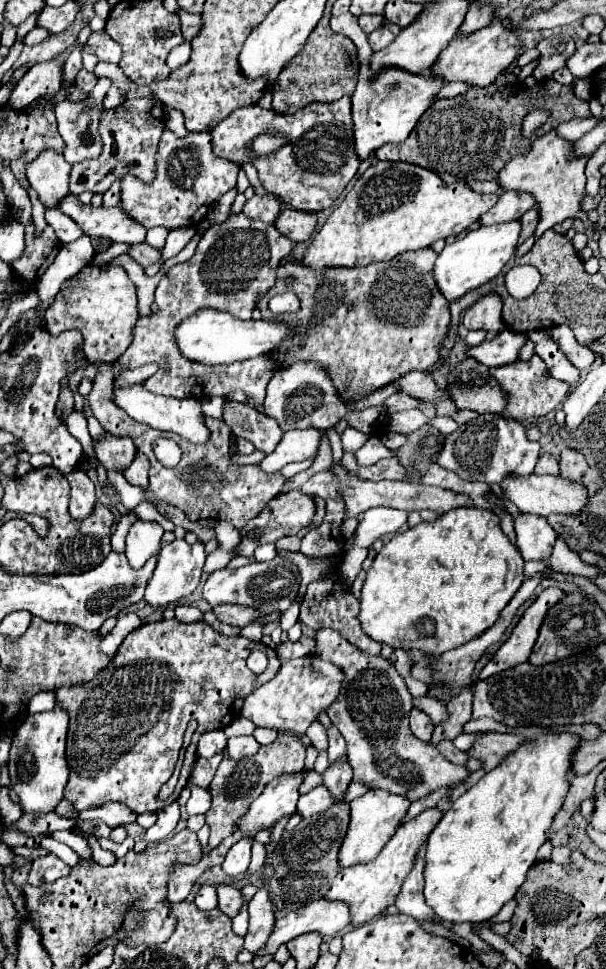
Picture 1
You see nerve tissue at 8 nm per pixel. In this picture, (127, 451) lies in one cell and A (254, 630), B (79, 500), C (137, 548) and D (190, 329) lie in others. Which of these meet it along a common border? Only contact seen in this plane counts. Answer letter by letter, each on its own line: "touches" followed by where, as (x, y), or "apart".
A: apart
B: apart
C: apart
D: apart

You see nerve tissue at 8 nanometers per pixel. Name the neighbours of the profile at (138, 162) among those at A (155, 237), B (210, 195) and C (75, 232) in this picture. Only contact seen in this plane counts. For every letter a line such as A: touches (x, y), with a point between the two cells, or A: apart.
A: apart
B: touches (155, 168)
C: apart

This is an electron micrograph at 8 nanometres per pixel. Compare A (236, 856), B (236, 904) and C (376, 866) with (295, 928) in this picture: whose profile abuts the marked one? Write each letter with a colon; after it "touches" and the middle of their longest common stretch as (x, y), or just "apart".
A: apart
B: apart
C: touches (344, 904)

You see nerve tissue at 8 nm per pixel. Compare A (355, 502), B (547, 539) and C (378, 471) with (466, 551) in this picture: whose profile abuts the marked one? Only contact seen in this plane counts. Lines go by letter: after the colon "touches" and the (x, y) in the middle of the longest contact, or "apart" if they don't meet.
A: touches (455, 508)
B: touches (520, 552)
C: apart

